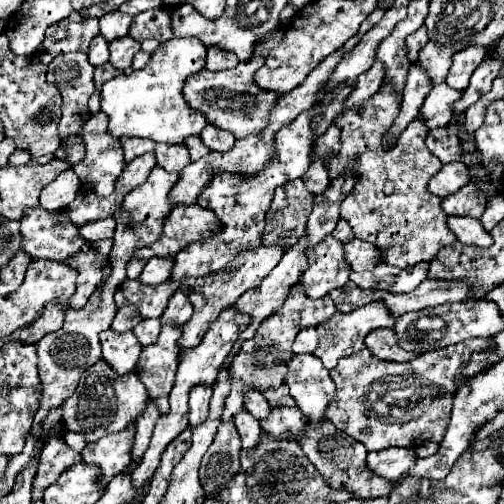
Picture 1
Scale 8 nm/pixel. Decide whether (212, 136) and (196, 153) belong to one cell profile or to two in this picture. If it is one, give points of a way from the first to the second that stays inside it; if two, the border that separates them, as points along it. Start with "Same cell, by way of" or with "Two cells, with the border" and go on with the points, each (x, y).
Two cells, with the border (200, 135), (201, 139), (203, 140), (203, 143), (210, 149), (210, 151)

